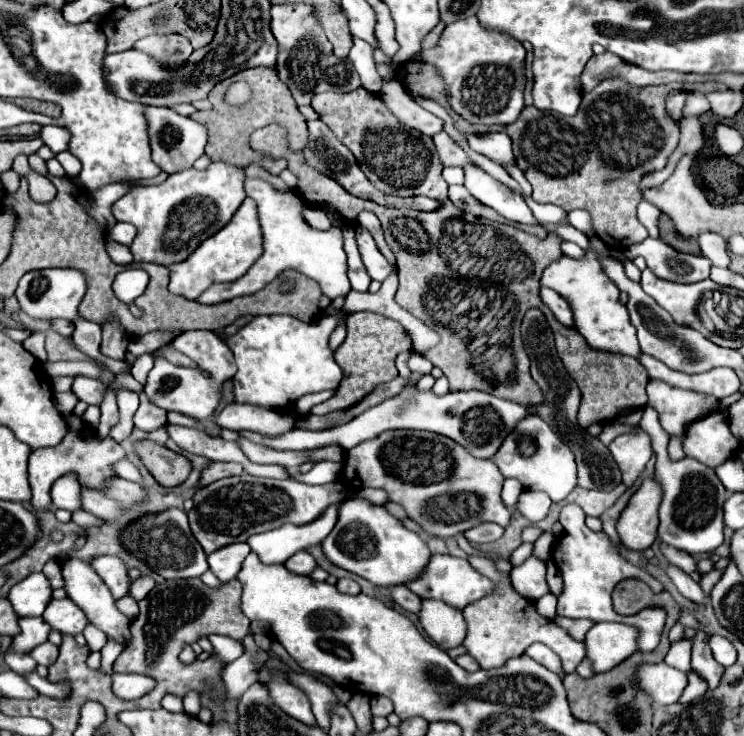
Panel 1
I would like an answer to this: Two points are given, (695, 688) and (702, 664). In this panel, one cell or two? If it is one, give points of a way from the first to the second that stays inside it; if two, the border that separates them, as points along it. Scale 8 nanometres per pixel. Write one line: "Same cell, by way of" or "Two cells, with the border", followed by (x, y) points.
Two cells, with the border (692, 669), (695, 671), (695, 674), (698, 674), (701, 678), (703, 678), (703, 682), (706, 682), (708, 684), (709, 690)

